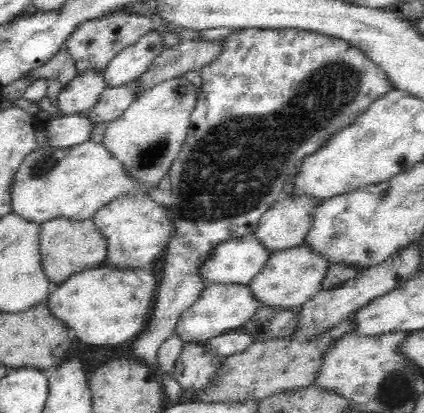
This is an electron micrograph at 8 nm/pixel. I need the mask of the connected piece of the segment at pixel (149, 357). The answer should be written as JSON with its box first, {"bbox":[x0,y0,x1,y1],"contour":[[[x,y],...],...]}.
{"bbox":[130,28,393,369],"contour":[[[246,28],[237,30],[222,40],[226,44],[225,53],[218,59],[214,59],[210,65],[204,66],[201,70],[202,86],[198,95],[198,103],[192,111],[189,119],[189,127],[184,145],[180,153],[172,163],[169,174],[171,179],[171,201],[167,207],[171,221],[174,225],[173,236],[168,242],[166,249],[166,259],[164,263],[164,279],[157,286],[157,293],[154,301],[154,314],[150,322],[144,327],[136,341],[130,345],[132,356],[147,362],[149,366],[157,369],[156,352],[160,343],[166,339],[180,320],[180,317],[189,309],[189,307],[200,297],[200,294],[207,287],[207,281],[203,276],[203,268],[208,257],[211,257],[213,250],[222,242],[236,239],[248,234],[254,234],[258,229],[260,218],[272,207],[276,201],[279,201],[280,193],[285,179],[292,181],[300,171],[305,157],[316,153],[318,149],[324,147],[330,137],[345,127],[352,125],[352,122],[370,105],[377,97],[383,96],[392,90],[393,84],[389,80],[387,73],[377,66],[370,58],[357,48],[351,47],[341,39],[326,37],[321,33],[300,31],[298,29],[252,29]]]}

